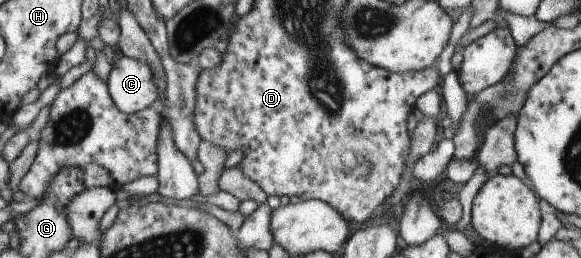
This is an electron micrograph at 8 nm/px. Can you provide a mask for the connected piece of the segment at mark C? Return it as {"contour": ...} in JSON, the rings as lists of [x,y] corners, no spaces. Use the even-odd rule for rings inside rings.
{"contour":[[[129,56],[113,65],[107,82],[117,107],[129,115],[150,108],[161,97],[152,68]]]}

